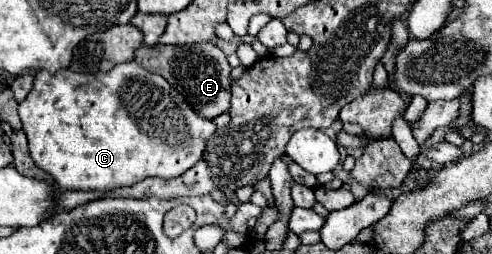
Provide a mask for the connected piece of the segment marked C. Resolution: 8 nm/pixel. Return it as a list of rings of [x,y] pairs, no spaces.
[[[134,60],[92,76],[72,70],[58,70],[56,74],[38,70],[30,94],[18,104],[18,114],[34,164],[48,172],[60,190],[110,192],[148,176],[176,178],[200,160],[206,140],[216,130],[216,124],[194,114],[190,104],[160,74],[142,68]]]

